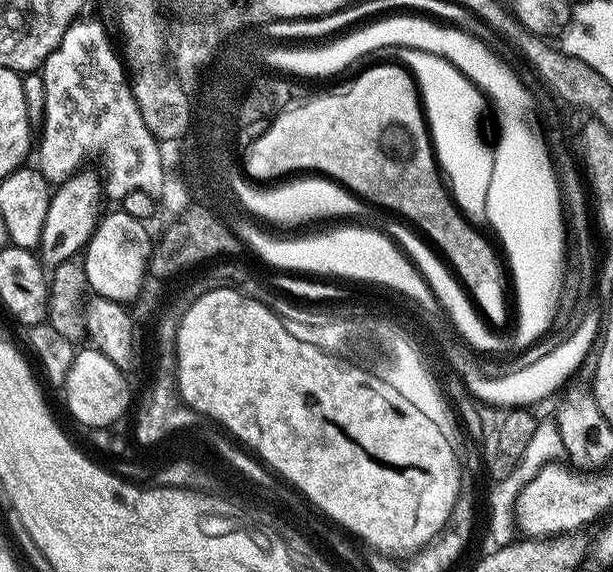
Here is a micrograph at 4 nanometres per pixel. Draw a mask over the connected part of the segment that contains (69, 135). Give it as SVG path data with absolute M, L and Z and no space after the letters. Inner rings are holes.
M79 17L64 32L60 44L44 60L40 68L42 74L42 135L36 138L36 154L38 162L36 169L46 177L50 184L63 184L71 181L74 174L89 158L95 158L102 165L100 186L105 197L112 194L128 196L122 190L122 178L126 178L126 170L122 170L122 162L126 162L126 146L134 142L134 126L142 126L144 116L140 116L140 108L136 104L133 92L130 91L131 79L124 65L123 59L114 51L110 43L110 34L94 18ZM93 66L111 66L114 74L105 74L104 71L94 71Z

